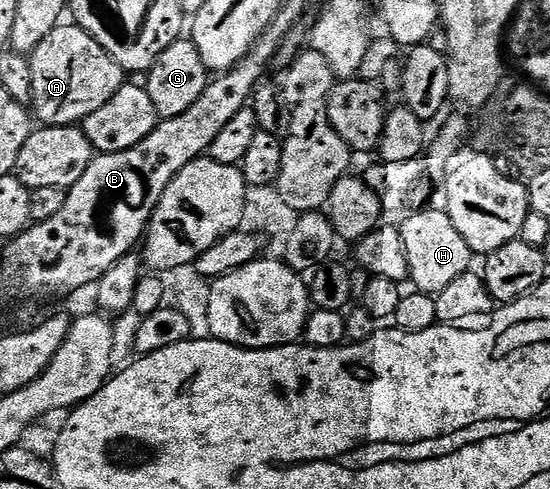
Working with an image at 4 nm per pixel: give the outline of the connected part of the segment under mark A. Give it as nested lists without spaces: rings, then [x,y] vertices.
[[[61,24],[42,40],[30,55],[33,94],[31,109],[44,126],[75,126],[90,112],[98,112],[114,92],[126,84],[126,72],[110,57],[106,48],[81,26]]]

